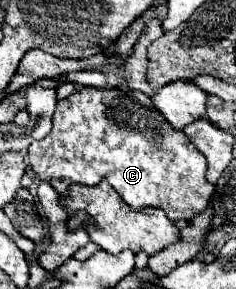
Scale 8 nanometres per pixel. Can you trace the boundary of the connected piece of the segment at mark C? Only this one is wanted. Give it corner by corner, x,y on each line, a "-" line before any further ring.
82,88
74,94
70,94
68,98
64,100
58,100
56,104
56,112
54,112
54,118
52,118
54,126
52,126
52,132
42,138
42,140
34,140
30,146
28,146
28,162
30,162
30,168
34,170
36,178
40,182
46,182
50,184
60,196
68,196
68,188
72,184
84,184
84,186
96,186
100,180
108,180
112,184
112,188
120,194
120,198
132,208
132,210
144,210
144,208
160,208
164,210
164,214
170,218
170,220
190,220
192,216
196,216
198,212
202,212
210,200
210,196
214,194
214,186
206,180
206,158
200,150
196,150
196,146
188,140
188,136
182,132
182,130
174,130
164,118
162,114
154,108
150,96
146,96
144,92
136,92
136,90
118,90
118,88

